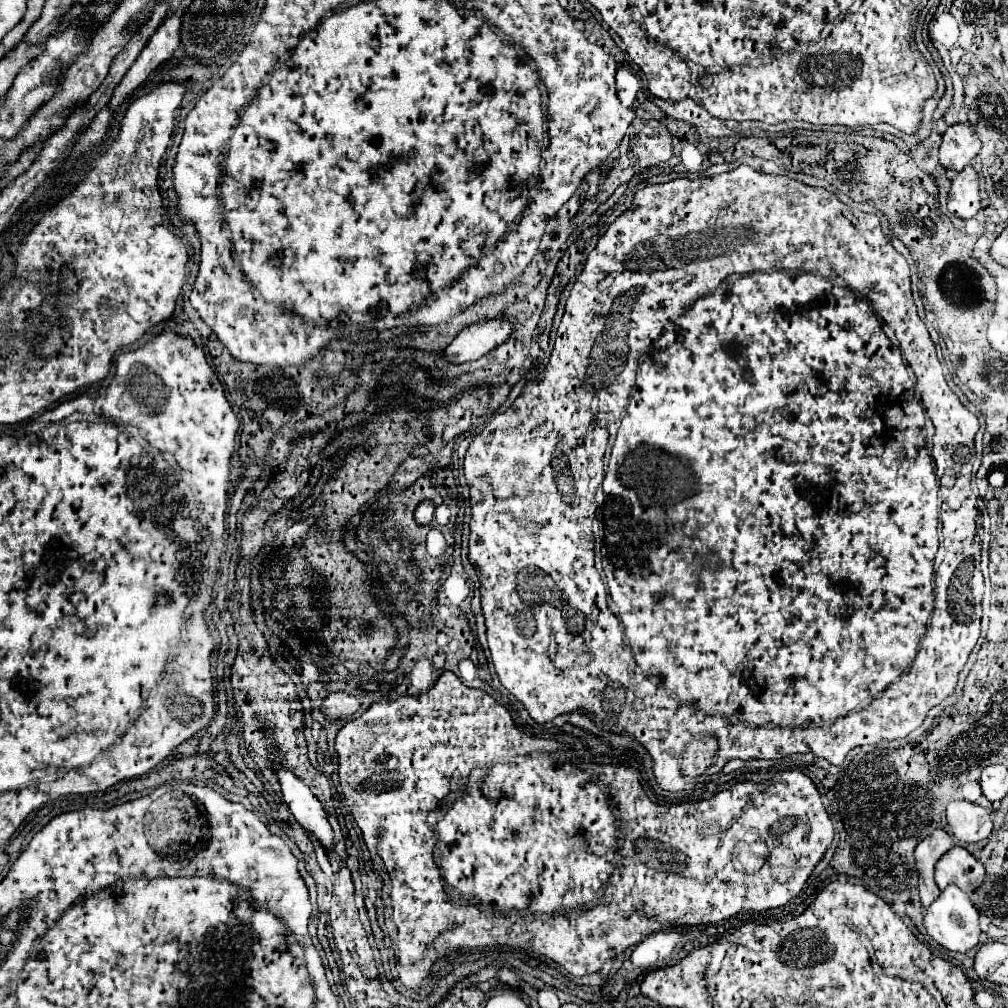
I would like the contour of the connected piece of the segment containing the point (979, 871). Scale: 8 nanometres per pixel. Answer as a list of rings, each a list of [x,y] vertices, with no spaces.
[[[954,846],[936,864],[936,884],[944,890],[950,884],[960,886],[964,892],[974,892],[986,878],[986,870],[980,860],[976,860],[968,850]]]

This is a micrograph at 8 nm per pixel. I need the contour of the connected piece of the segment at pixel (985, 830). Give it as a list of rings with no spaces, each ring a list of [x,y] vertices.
[[[966,800],[950,802],[946,808],[948,828],[960,842],[980,842],[992,832],[992,814]]]

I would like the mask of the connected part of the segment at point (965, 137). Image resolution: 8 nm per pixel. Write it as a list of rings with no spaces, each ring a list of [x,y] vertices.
[[[954,124],[942,136],[940,164],[946,170],[960,172],[972,162],[974,156],[978,156],[980,148],[982,142],[970,124]]]

